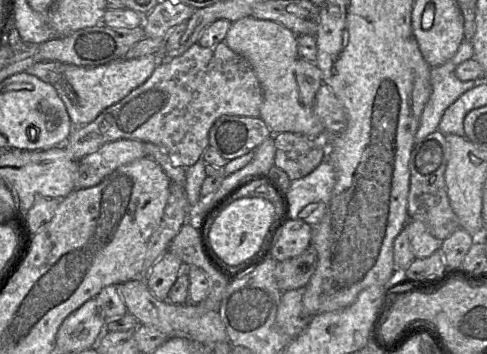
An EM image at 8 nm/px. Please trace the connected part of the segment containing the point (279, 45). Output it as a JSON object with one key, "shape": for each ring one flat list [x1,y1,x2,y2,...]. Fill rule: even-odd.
{"shape":[[249,16,231,24,224,42,233,52,245,58,252,66,262,88,259,117,270,128,272,135,282,132,303,134,313,139,322,139,329,147,332,136,328,134,314,112,316,93,323,83,322,72,315,62,310,62,299,55,297,35,276,21]]}

